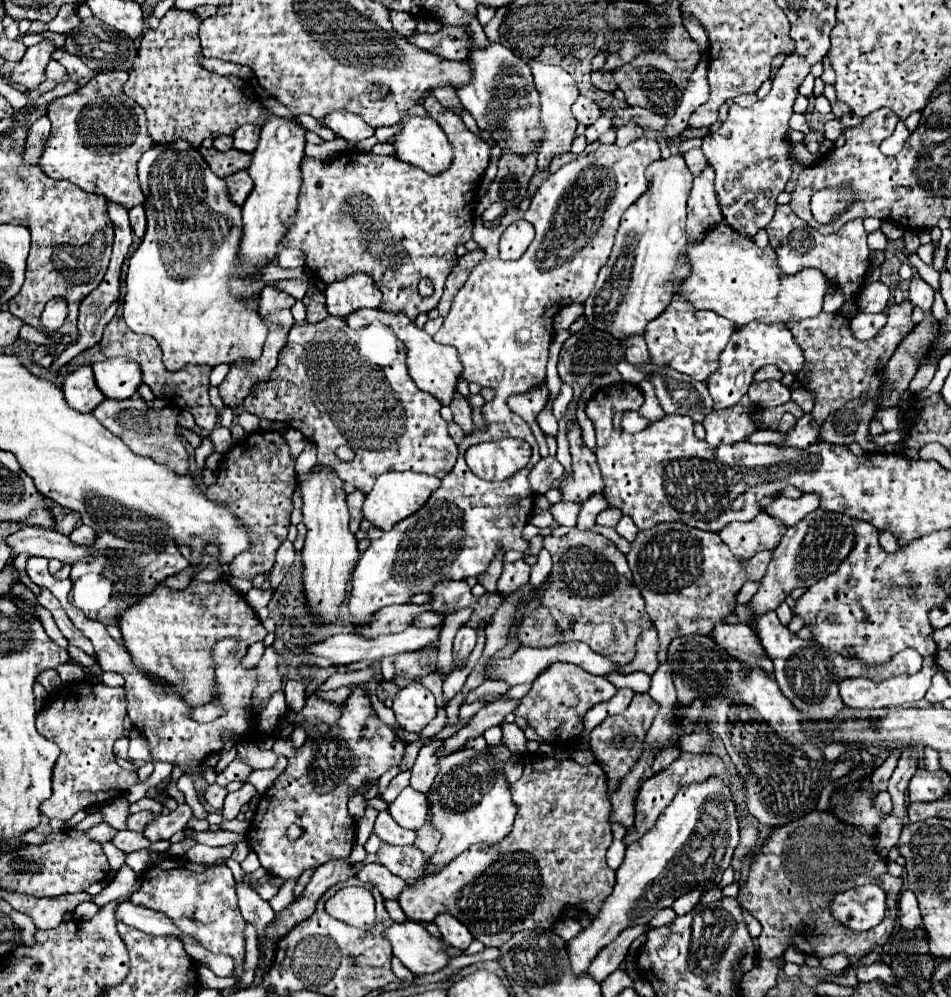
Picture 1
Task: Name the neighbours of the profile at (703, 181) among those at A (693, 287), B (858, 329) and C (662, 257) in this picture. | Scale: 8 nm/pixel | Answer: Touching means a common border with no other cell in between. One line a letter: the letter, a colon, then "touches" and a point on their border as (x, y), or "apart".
A: touches (705, 232)
B: apart
C: touches (685, 208)

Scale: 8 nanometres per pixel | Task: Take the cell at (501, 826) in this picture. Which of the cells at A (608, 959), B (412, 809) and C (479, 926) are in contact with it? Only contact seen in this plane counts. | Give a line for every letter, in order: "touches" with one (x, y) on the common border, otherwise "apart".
A: apart
B: touches (427, 807)
C: touches (500, 841)

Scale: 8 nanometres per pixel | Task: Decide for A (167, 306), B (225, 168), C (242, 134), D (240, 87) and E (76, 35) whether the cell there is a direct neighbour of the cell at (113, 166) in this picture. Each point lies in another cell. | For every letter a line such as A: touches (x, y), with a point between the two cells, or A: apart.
A: touches (137, 174)
B: apart
C: apart
D: touches (140, 106)
E: touches (112, 70)

